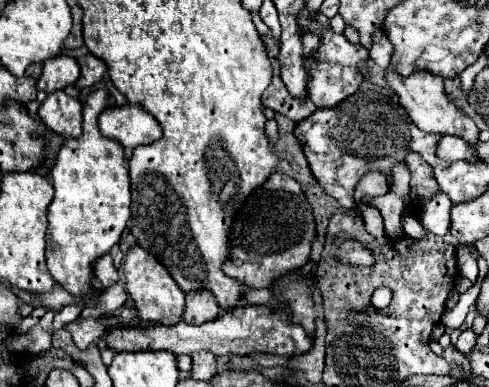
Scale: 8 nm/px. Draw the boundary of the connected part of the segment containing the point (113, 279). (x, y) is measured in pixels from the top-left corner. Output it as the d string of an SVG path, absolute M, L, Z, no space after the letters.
M104 254L100 256L94 266L92 266L92 272L94 272L94 278L102 284L102 286L112 286L118 282L118 272L112 264L112 256L110 254Z

